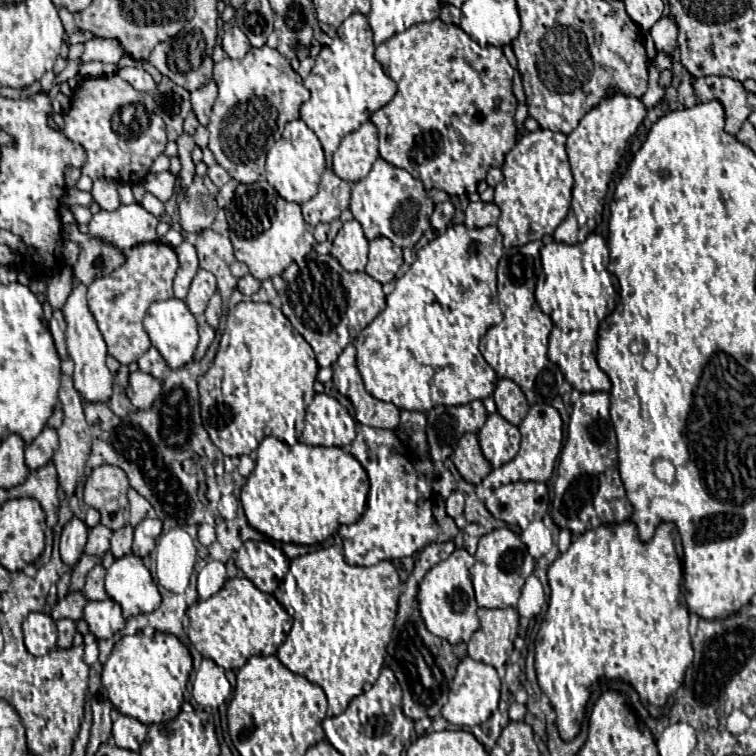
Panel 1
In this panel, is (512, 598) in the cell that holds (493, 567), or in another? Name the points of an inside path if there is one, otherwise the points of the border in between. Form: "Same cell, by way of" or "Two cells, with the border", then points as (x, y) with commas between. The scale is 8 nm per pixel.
Same cell, by way of (496, 586)

